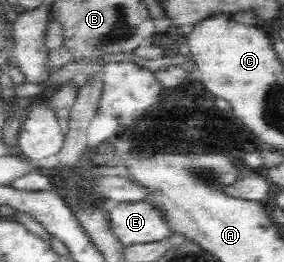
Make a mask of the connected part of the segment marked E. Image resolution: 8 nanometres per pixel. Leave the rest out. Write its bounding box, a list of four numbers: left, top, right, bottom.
[109,200,173,245]

